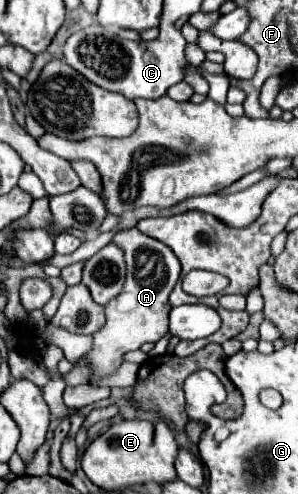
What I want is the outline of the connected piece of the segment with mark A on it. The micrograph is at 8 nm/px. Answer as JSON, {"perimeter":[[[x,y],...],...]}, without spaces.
{"perimeter":[[[130,228],[118,232],[114,236],[114,244],[124,250],[128,284],[124,284],[122,292],[104,306],[106,324],[94,334],[94,348],[88,352],[94,368],[94,380],[118,370],[126,352],[138,350],[144,342],[158,342],[168,332],[168,314],[172,310],[168,296],[180,278],[180,266],[174,252],[158,240],[144,236],[140,230]]]}

